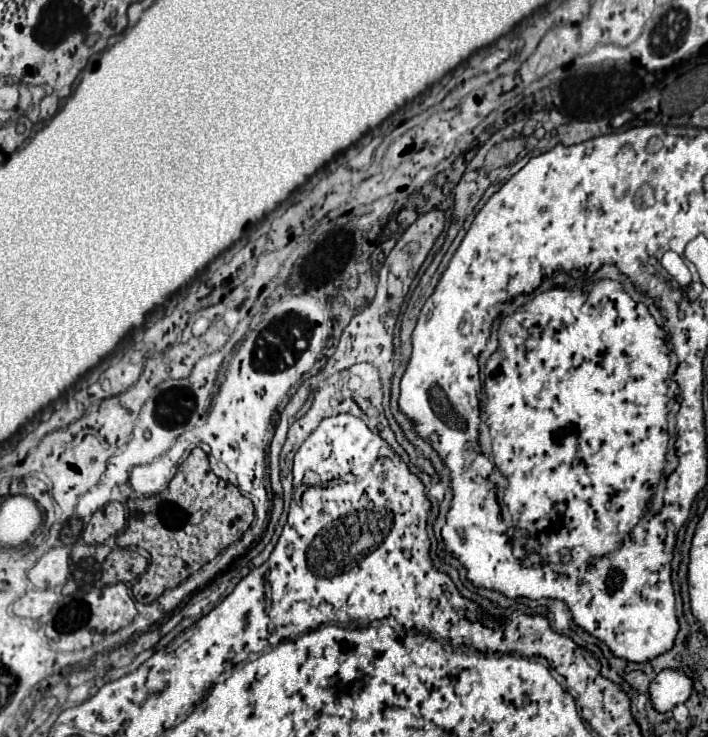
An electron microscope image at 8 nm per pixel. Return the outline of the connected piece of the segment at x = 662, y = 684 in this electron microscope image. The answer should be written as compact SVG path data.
M662 670L650 682L650 700L656 712L668 712L690 698L692 680L678 670Z

